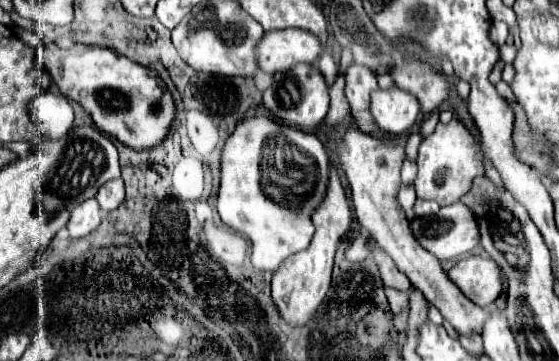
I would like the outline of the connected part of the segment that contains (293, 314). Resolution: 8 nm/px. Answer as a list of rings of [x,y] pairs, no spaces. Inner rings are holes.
[[[330,164],[330,178],[328,178],[328,188],[324,194],[324,200],[318,204],[318,208],[312,212],[312,222],[316,226],[314,238],[310,246],[298,254],[292,254],[284,260],[280,270],[274,272],[272,278],[272,298],[284,316],[292,326],[302,326],[312,318],[320,302],[324,302],[326,292],[330,288],[330,276],[332,276],[332,262],[334,262],[334,252],[340,242],[340,238],[348,232],[352,224],[352,210],[346,198],[346,190],[340,182],[338,170],[334,164]]]

